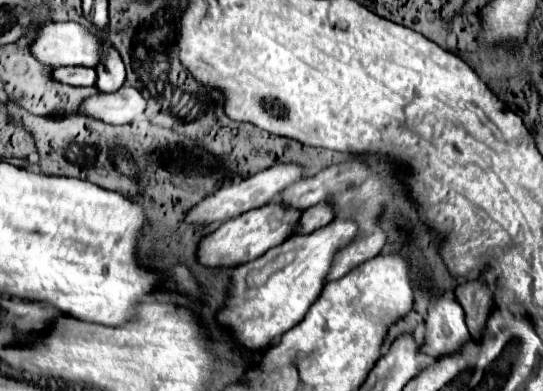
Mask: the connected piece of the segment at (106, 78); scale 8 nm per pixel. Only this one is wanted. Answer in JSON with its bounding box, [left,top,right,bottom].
[96,46,126,92]

